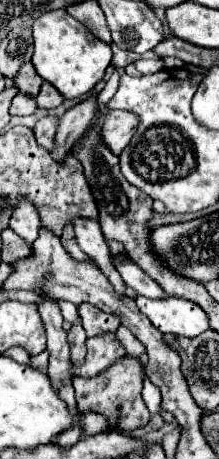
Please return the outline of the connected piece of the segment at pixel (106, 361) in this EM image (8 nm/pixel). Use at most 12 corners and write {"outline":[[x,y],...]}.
{"outline":[[114,333],[86,341],[82,365],[70,363],[80,377],[100,375],[124,357]]}

